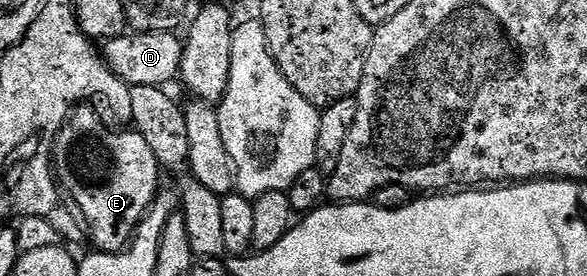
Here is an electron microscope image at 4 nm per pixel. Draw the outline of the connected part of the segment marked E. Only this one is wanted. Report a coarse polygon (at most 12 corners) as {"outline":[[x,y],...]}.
{"outline":[[84,103],[54,177],[101,253],[122,253],[162,168],[142,134]]}

